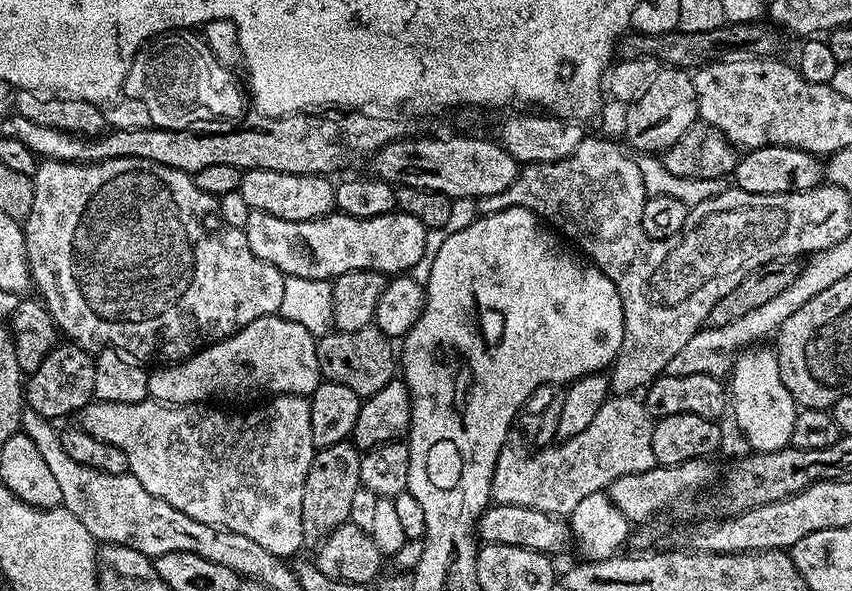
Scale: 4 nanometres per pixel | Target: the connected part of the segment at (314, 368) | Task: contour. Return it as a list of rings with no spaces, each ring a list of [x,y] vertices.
[[[280,315],[258,318],[250,322],[242,330],[235,332],[224,340],[219,340],[209,348],[195,352],[187,360],[173,363],[171,366],[160,366],[148,373],[148,395],[161,404],[202,404],[220,402],[216,400],[240,400],[251,392],[268,392],[278,396],[311,397],[312,392],[322,383],[318,366],[317,337],[306,330],[306,326],[298,326],[298,322],[290,322]]]

